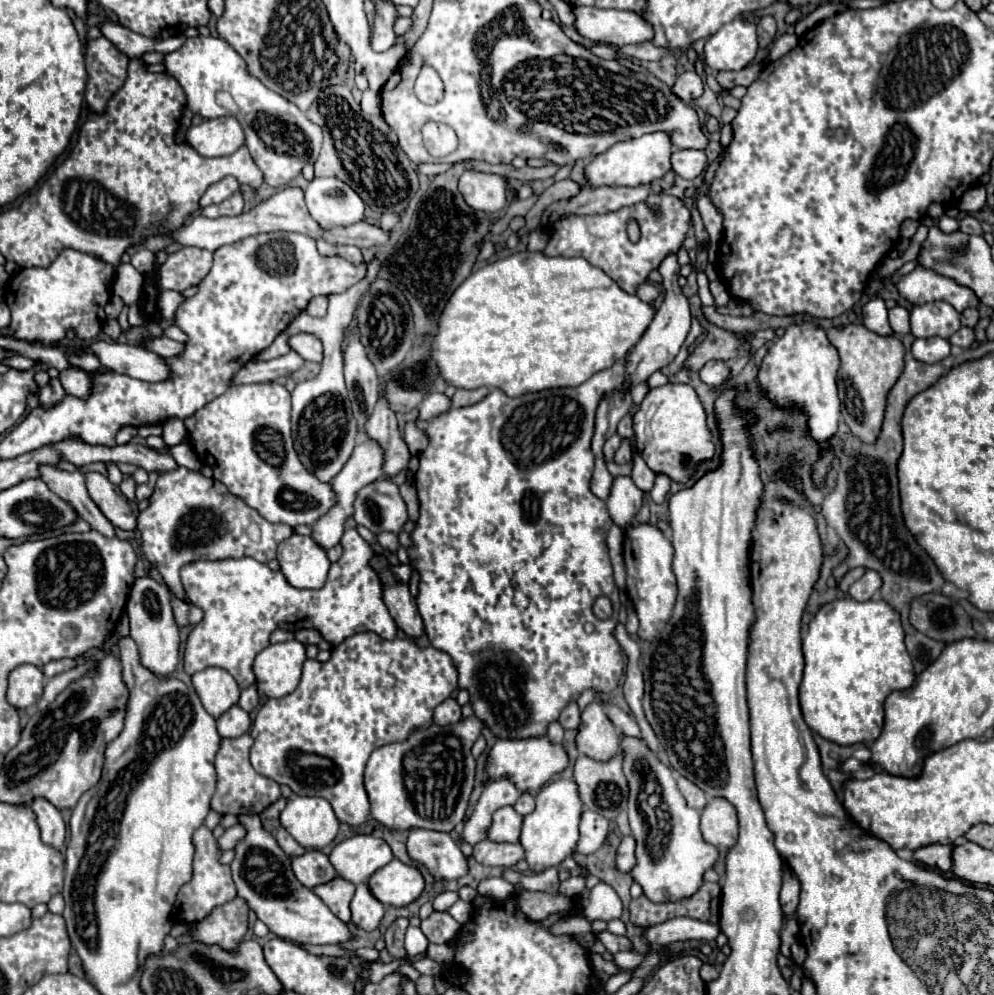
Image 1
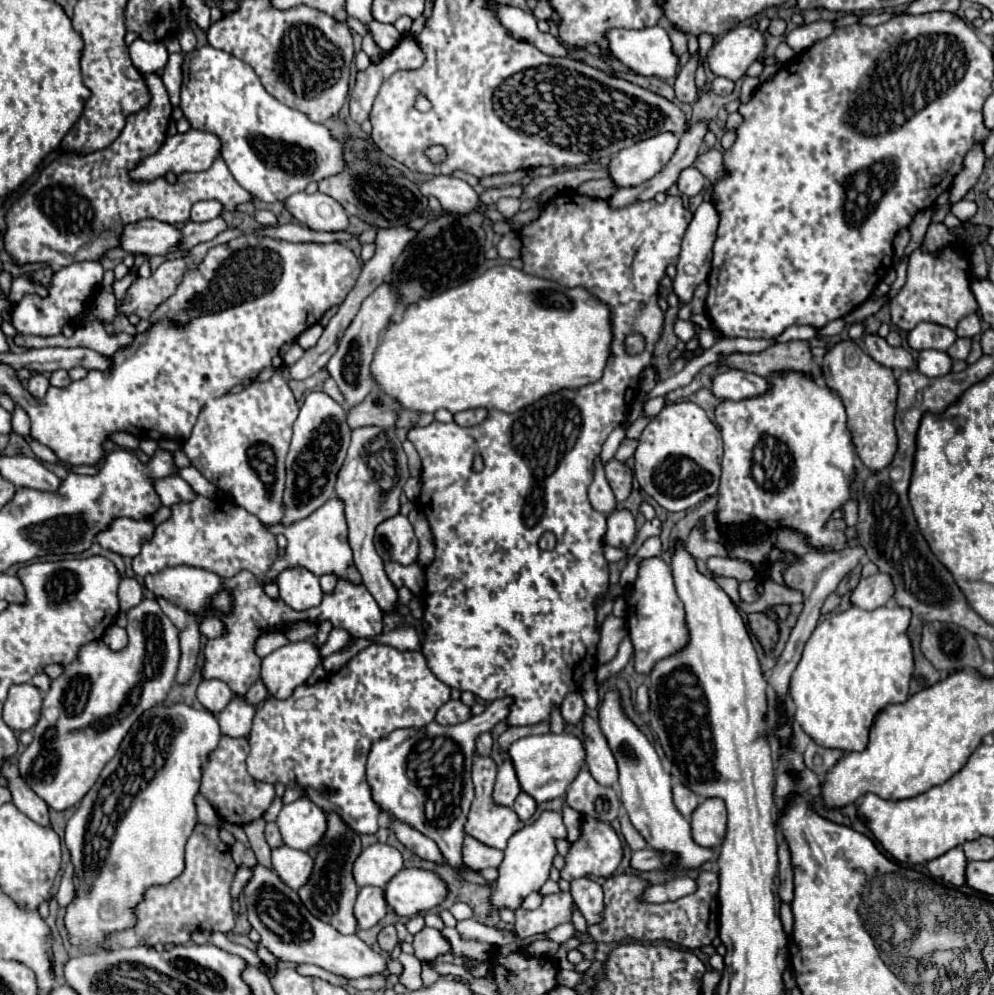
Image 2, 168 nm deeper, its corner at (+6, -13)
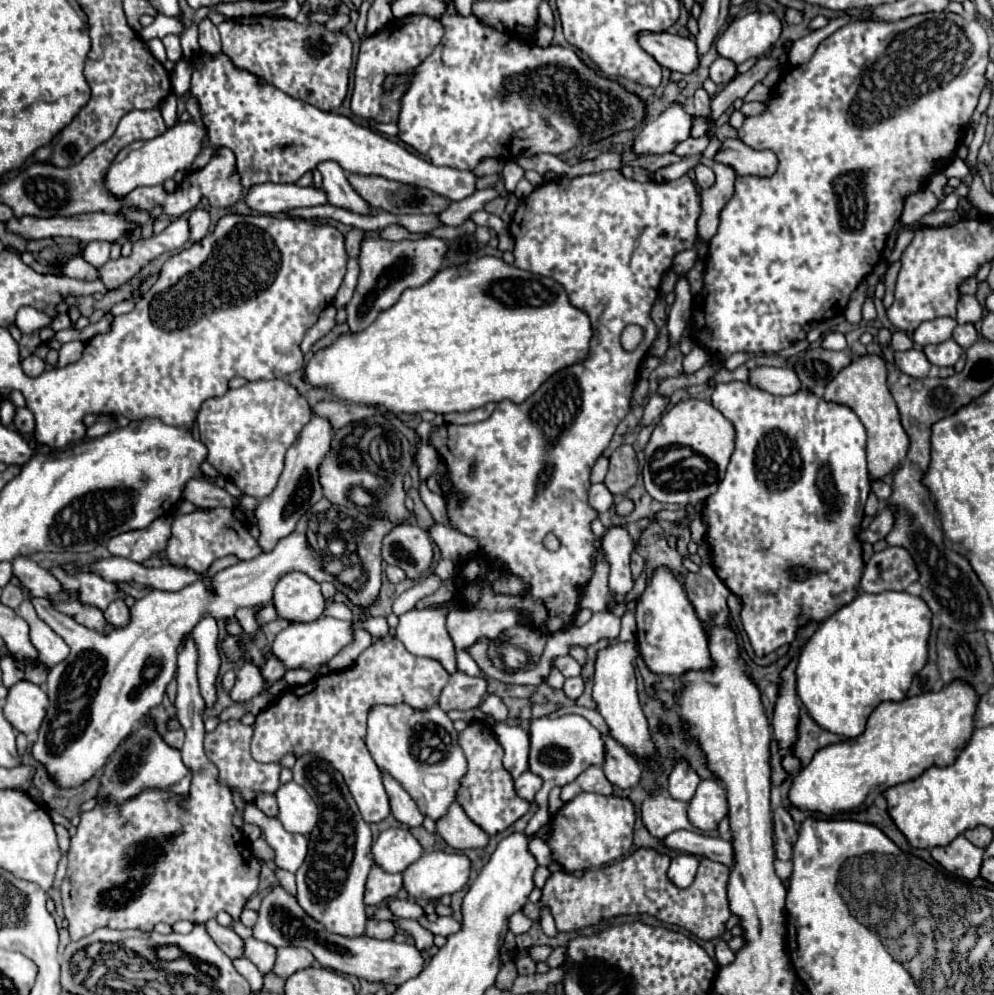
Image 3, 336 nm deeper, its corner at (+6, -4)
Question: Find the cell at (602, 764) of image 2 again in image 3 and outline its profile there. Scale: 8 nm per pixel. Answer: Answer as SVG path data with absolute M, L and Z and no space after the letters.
M605 736L605 744L607 744L607 758L605 758L603 770L609 782L619 788L637 786L643 776L637 760L611 736Z

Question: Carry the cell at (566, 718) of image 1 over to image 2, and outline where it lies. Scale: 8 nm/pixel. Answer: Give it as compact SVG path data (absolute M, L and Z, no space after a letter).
M571 693L569 697L565 697L565 701L561 703L561 715L567 725L577 725L581 721L581 717L585 715L585 703L581 693Z

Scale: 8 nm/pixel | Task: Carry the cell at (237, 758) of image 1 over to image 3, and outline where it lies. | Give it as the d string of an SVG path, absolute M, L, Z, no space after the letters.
M241 720L221 722L213 732L205 734L205 754L217 766L221 782L225 786L237 788L247 802L253 802L255 796L261 792L275 794L277 788L281 786L279 784L281 766L279 764L261 764L261 762L253 760L253 756L249 752L251 736L253 736L253 726L245 726L245 724L241 724Z

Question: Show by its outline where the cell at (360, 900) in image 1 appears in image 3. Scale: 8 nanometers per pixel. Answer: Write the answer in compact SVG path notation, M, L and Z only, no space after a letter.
M373 866L369 872L367 888L365 888L365 904L373 906L387 898L393 898L401 888L403 888L401 874L389 874L381 866Z

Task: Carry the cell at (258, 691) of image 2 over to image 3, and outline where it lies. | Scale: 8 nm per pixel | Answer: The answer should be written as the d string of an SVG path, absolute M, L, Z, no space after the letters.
M271 658L271 660L267 660L267 664L261 668L261 674L265 676L265 680L267 680L267 682L281 680L281 678L285 676L285 672L287 672L285 664L283 664L281 660L277 660L277 658Z

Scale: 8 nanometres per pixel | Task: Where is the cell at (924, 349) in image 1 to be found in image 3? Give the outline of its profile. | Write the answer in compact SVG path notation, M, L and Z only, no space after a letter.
M947 340L943 344L925 346L925 354L927 354L927 360L935 366L953 366L963 354L963 348L955 340Z

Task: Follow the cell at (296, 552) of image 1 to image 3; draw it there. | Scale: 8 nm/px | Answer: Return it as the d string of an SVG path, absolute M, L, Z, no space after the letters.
M291 572L283 576L273 590L273 606L277 616L289 624L313 622L325 610L325 600L319 584L303 572Z

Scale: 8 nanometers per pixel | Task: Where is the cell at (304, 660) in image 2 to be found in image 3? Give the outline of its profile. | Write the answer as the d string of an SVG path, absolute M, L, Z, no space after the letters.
M321 616L315 622L291 624L283 632L279 632L273 642L273 654L287 668L317 670L321 664L331 660L335 654L341 652L341 648L345 648L351 642L353 642L353 620L339 620L339 618L331 618L331 616Z

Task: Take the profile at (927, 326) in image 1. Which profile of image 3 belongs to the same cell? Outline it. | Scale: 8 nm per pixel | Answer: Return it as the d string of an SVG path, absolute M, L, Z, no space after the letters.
M937 318L937 320L929 320L925 324L921 324L915 332L913 332L913 340L919 346L927 346L927 344L941 344L945 340L951 338L953 330L955 330L957 322L953 318Z

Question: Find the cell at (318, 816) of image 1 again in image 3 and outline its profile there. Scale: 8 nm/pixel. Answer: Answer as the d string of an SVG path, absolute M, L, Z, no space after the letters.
M291 780L283 784L275 792L275 796L279 802L279 820L285 826L285 830L297 834L309 834L317 824L319 816L317 804L309 796L309 792Z

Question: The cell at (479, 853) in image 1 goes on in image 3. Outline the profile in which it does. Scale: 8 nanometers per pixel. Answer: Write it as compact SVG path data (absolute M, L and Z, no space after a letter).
M453 802L445 816L441 816L437 822L437 834L455 850L467 850L467 848L483 848L489 842L489 836L469 820L465 810Z

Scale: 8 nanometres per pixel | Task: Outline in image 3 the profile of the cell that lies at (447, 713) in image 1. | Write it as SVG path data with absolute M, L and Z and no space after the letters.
M457 670L449 674L449 682L443 688L439 696L439 708L449 712L449 710L471 710L477 708L487 692L487 682L485 678L473 678L467 676L465 672Z

